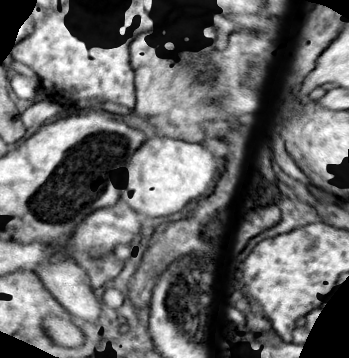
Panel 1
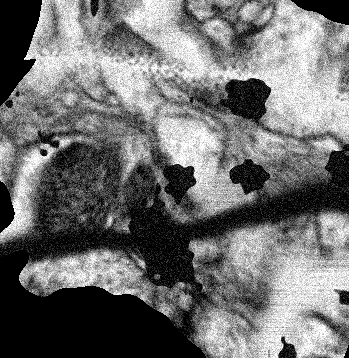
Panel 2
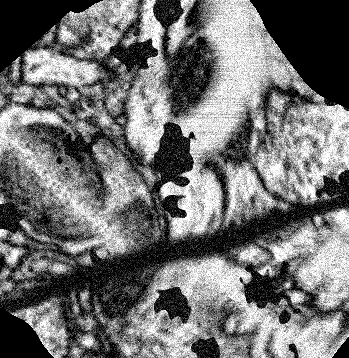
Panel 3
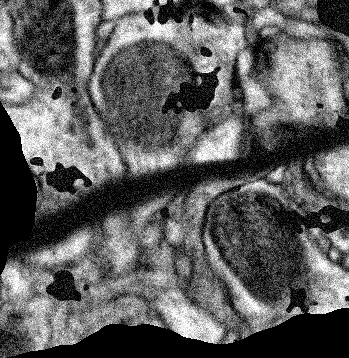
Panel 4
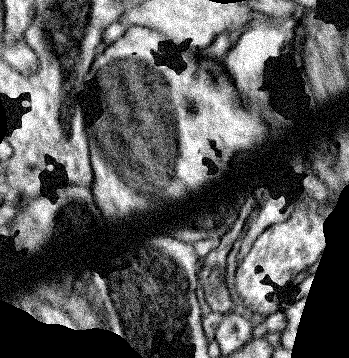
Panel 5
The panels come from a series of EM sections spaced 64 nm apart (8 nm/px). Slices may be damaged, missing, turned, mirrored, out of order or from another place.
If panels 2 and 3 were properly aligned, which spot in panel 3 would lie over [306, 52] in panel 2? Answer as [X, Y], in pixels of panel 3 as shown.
[342, 147]

